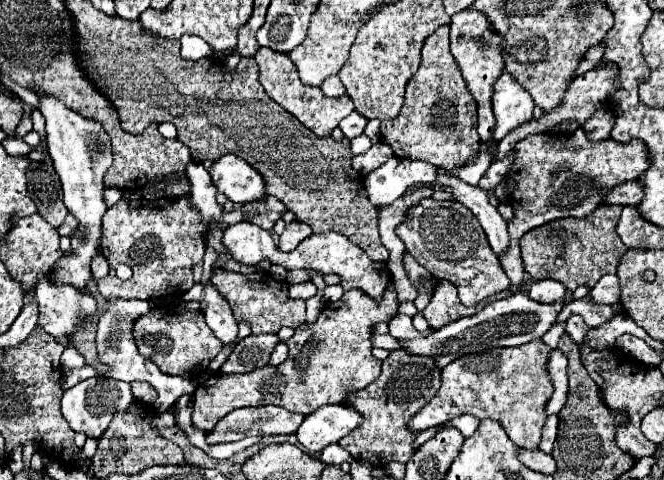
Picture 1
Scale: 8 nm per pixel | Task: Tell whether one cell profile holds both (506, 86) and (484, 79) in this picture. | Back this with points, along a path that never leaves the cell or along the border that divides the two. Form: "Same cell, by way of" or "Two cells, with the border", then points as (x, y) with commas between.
Two cells, with the border (500, 141), (493, 138), (493, 130), (496, 126), (493, 112), (493, 94), (494, 85), (505, 71)

